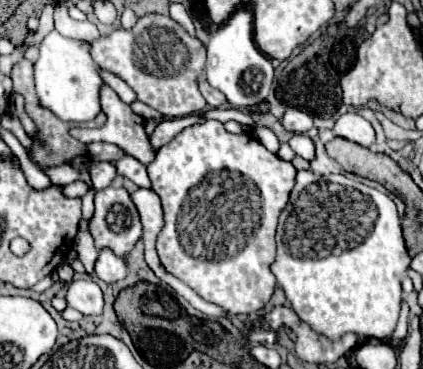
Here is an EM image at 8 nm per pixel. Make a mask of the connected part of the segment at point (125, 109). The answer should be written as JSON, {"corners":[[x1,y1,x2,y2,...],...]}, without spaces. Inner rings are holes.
{"corners":[[109,86,101,88,101,108,107,114,107,124,101,128,71,128,73,136,77,140,83,140,83,144,89,142,109,142,109,144,117,144,119,148,123,148,129,156,133,156,135,160,139,160,141,164,151,164,155,158,155,152,149,144,149,138,145,134,145,120,141,116,137,116],[77,132,77,134,75,134]]}

